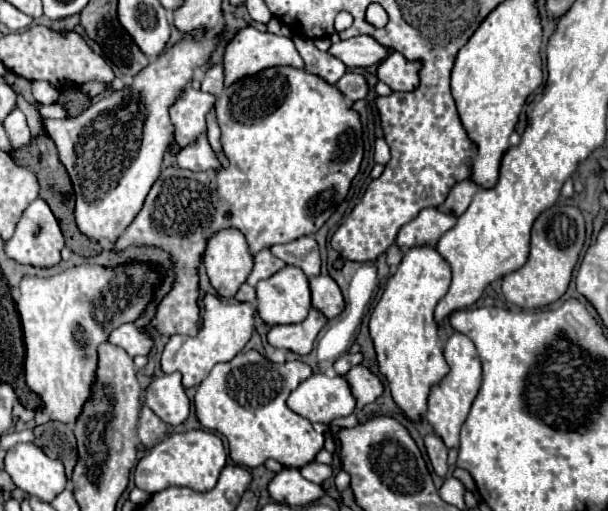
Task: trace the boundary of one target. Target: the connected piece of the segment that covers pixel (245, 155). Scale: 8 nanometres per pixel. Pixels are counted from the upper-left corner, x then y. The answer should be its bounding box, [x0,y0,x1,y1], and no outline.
[116,65,364,335]

